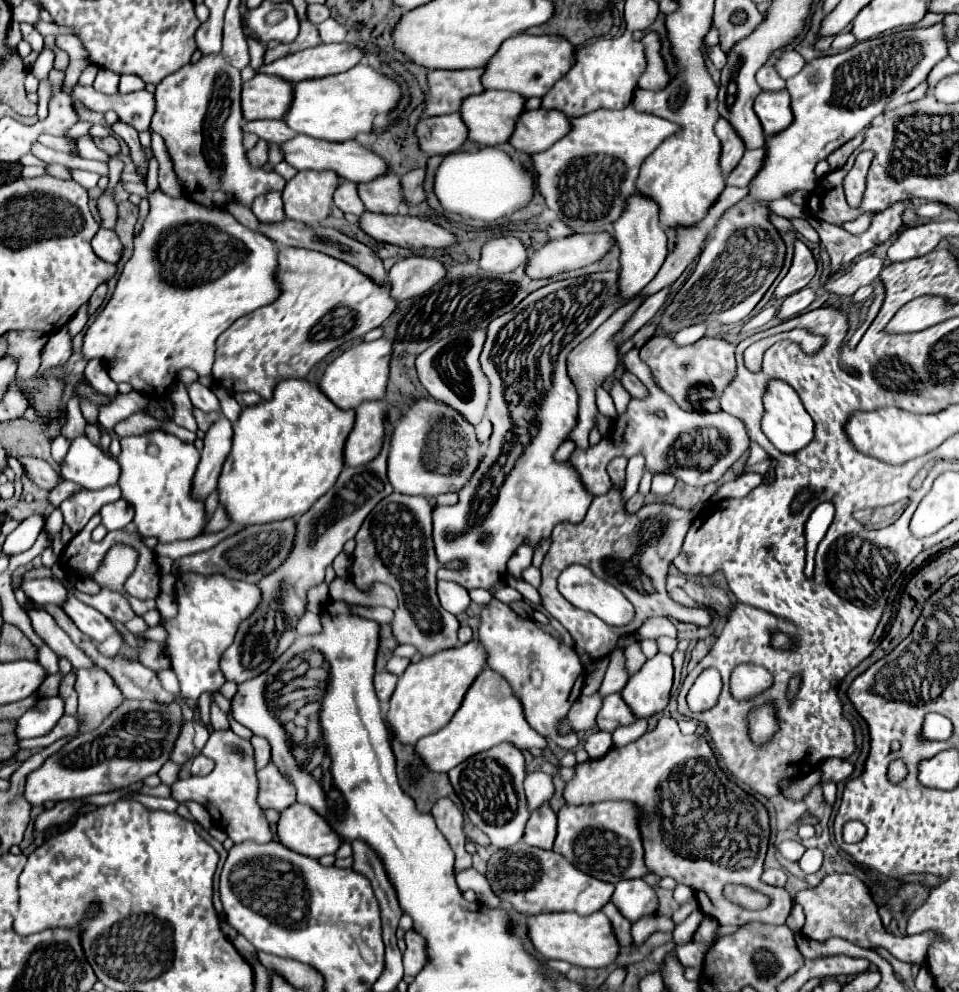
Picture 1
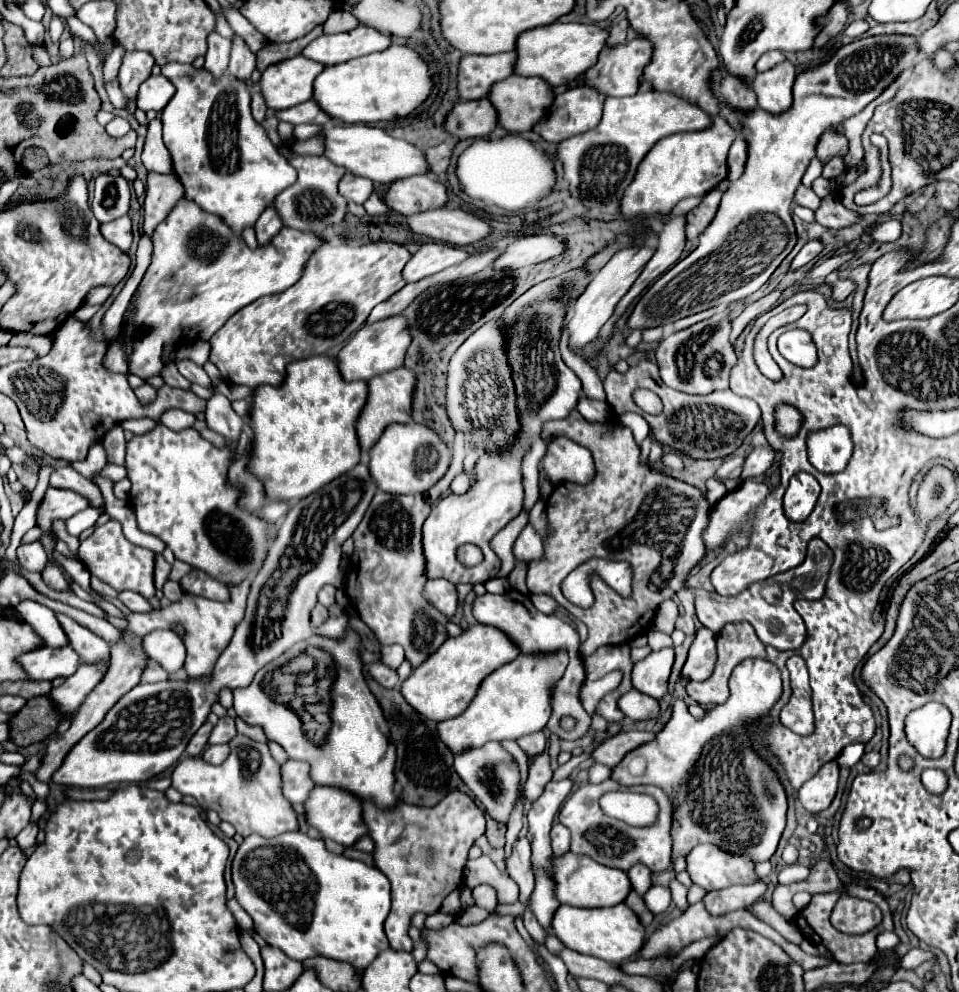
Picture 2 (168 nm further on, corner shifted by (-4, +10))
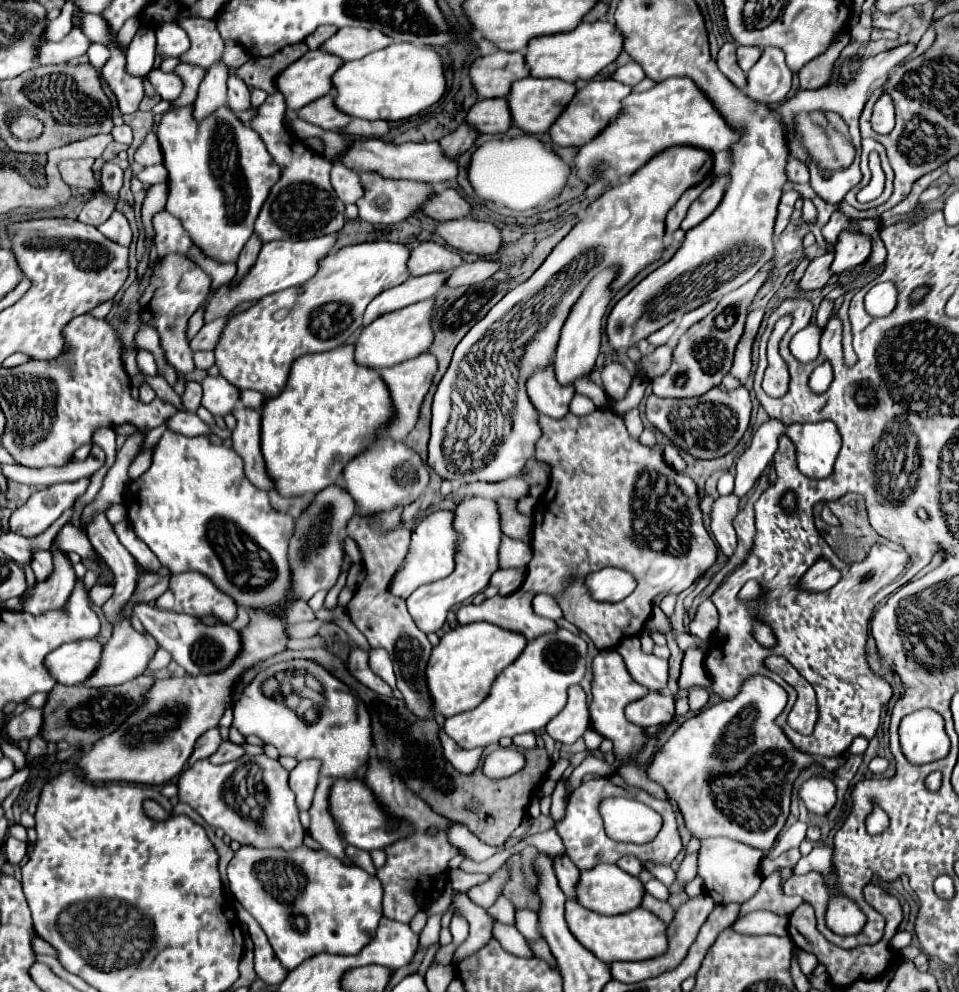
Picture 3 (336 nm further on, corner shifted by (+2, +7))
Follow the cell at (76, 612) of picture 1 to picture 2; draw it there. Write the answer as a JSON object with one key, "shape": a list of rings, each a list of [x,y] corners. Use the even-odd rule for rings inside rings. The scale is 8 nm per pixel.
{"shape":[[[49,562],[47,568],[43,570],[43,580],[49,588],[57,590],[57,592],[65,592],[69,590],[69,582],[63,578],[63,570],[55,564],[55,562]]]}

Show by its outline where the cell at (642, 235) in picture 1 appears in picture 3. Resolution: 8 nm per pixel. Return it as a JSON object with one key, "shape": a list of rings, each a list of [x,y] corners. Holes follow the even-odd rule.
{"shape":[[[615,267],[611,269],[603,269],[583,291],[583,295],[579,297],[579,301],[575,303],[575,307],[571,309],[563,331],[561,331],[561,341],[557,347],[557,357],[555,357],[555,379],[561,385],[573,385],[577,379],[587,377],[597,361],[599,355],[599,343],[601,343],[601,321],[605,315],[605,309],[611,301],[611,297],[615,295],[611,291],[611,281],[615,279]]]}

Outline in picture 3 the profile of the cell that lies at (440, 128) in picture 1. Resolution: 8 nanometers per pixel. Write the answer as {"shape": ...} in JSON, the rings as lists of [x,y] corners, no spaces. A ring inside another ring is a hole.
{"shape":[[[497,97],[475,103],[467,115],[467,123],[479,133],[505,133],[513,125],[509,101]]]}

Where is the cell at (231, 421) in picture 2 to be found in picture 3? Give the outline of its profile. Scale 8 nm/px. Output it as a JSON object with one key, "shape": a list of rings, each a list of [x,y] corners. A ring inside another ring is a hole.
{"shape":[[[205,377],[203,379],[203,401],[201,405],[213,415],[227,415],[239,403],[239,387],[231,385],[225,377]]]}

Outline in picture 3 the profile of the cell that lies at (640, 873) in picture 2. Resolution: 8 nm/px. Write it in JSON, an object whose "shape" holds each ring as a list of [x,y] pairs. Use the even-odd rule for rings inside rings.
{"shape":[[[621,857],[617,861],[617,867],[621,867],[623,871],[627,871],[633,877],[639,877],[639,873],[643,871],[643,865],[641,865],[641,861],[637,857]]]}

